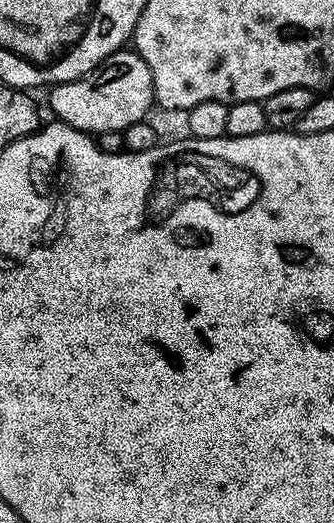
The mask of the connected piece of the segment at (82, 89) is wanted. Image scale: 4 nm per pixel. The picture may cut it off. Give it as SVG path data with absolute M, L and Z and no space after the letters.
M121 48L115 50L111 56L104 59L99 66L94 67L88 74L75 78L72 82L57 82L47 91L48 106L53 110L55 117L63 122L65 126L80 130L89 136L96 134L112 134L122 132L130 128L130 124L143 122L149 117L148 109L154 106L154 84L152 73L142 60L142 56L132 48Z

